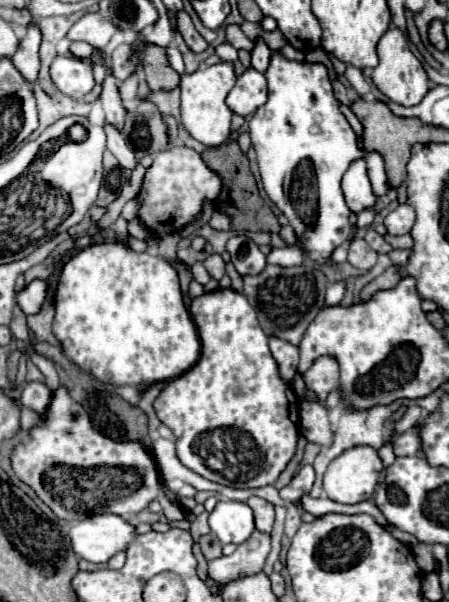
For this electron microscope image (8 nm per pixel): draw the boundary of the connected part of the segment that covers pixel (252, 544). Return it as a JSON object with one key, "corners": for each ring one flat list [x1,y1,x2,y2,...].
{"corners":[[255,529,253,535,245,543,241,543,233,555,209,561,207,573,219,585,257,573,263,569,269,549,271,549,271,535]]}

